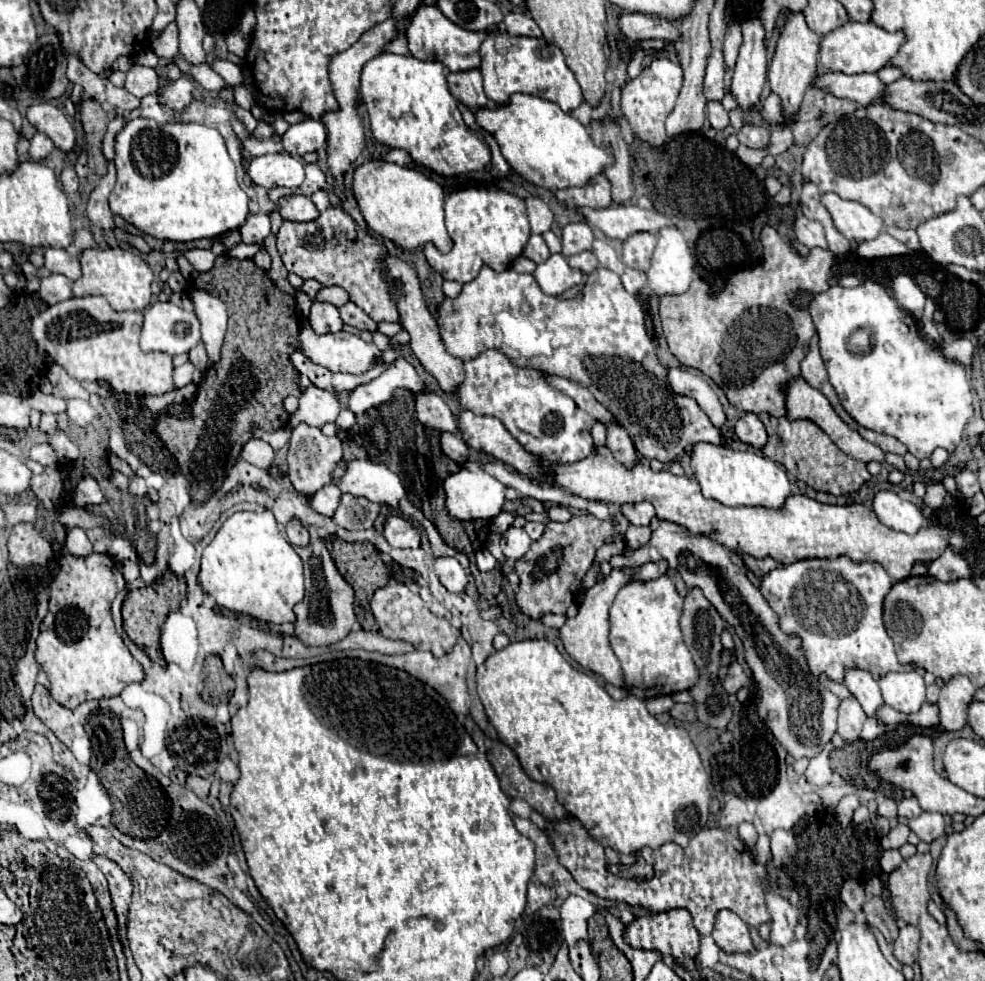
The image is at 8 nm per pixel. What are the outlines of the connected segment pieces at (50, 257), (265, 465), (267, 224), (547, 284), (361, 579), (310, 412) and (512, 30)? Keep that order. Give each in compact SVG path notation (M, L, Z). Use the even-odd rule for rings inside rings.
M47 247L45 249L45 267L51 273L61 273L65 277L69 277L71 281L81 277L81 265L75 257L71 257L65 249L57 249L57 247Z
M263 439L247 441L243 451L241 451L241 459L249 461L249 463L261 467L261 469L269 469L273 465L273 455L275 455L273 447Z
M253 213L239 227L239 233L241 233L241 241L247 245L263 243L263 239L271 233L271 221L265 213Z
M557 253L557 255L551 255L545 263L537 265L533 277L537 279L537 283L541 285L541 289L547 295L559 295L559 293L583 283L585 275L583 275L583 271L569 267L567 259L561 253Z
M327 537L327 549L339 569L339 573L345 577L345 581L355 589L355 613L359 617L359 621L363 623L365 629L371 629L371 617L369 617L369 601L375 593L375 589L385 587L387 579L389 579L389 571L387 565L379 559L379 551L371 545L371 543L347 543L339 537Z
M309 385L299 397L299 407L295 413L291 413L289 425L295 427L303 421L311 427L323 427L325 423L333 423L337 415L339 415L337 397L331 391Z
M507 13L503 17L503 25L509 35L527 35L527 37L541 37L541 29L527 13Z

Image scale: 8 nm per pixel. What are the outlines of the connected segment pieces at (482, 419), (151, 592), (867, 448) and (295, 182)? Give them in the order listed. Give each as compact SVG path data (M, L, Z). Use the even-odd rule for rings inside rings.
M461 411L457 419L459 435L461 439L487 455L493 455L495 459L503 461L505 465L511 465L521 475L539 479L541 467L537 465L535 457L527 453L517 439L511 437L511 433L505 429L505 425L495 417L475 415L471 411Z
M143 587L131 589L123 601L123 629L135 645L141 645L151 661L161 659L159 633L161 625L171 611L171 591L167 587Z
M797 379L797 381L793 381L793 383L789 385L789 391L787 391L787 417L789 417L789 419L811 419L811 421L815 421L815 423L831 437L831 441L833 441L843 453L851 455L851 457L857 459L857 461L865 461L865 463L869 463L869 461L879 461L879 463L883 463L883 461L885 461L885 451L881 451L877 445L865 441L855 429L851 429L851 427L833 411L833 407L831 407L831 403L827 401L827 397L825 397L819 389L811 387L805 379Z
M285 151L255 157L251 161L247 173L249 173L253 183L257 183L265 189L271 189L275 185L295 189L305 179L303 163Z

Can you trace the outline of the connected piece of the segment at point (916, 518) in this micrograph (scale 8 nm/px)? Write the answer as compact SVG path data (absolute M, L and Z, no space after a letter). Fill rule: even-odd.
M879 491L873 501L873 511L881 523L909 535L917 533L923 525L927 525L923 513L911 501L901 499L893 491Z

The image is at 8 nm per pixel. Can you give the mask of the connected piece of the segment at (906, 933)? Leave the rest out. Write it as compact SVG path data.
M905 925L899 933L899 937L895 939L895 957L905 963L905 965L913 965L913 961L917 959L917 947L919 947L919 929L913 925Z

